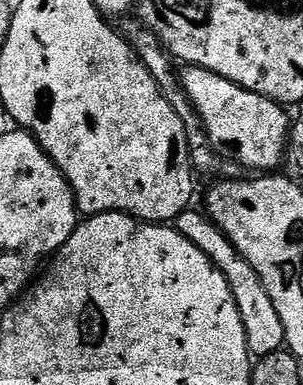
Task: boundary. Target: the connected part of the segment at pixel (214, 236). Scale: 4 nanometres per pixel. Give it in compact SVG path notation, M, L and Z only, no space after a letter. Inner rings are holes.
M189 210L178 214L174 227L178 234L182 234L182 238L194 242L194 246L198 246L198 250L202 250L202 254L206 254L206 258L210 258L210 262L214 262L218 270L222 270L234 294L238 314L241 315L249 353L253 357L261 358L281 351L285 347L282 318L278 318L278 310L274 310L274 302L270 302L270 294L266 294L266 286L262 286L258 270L254 270L254 266L250 266L250 262L246 262L246 258L238 254L230 238L226 238L224 232L203 211Z

